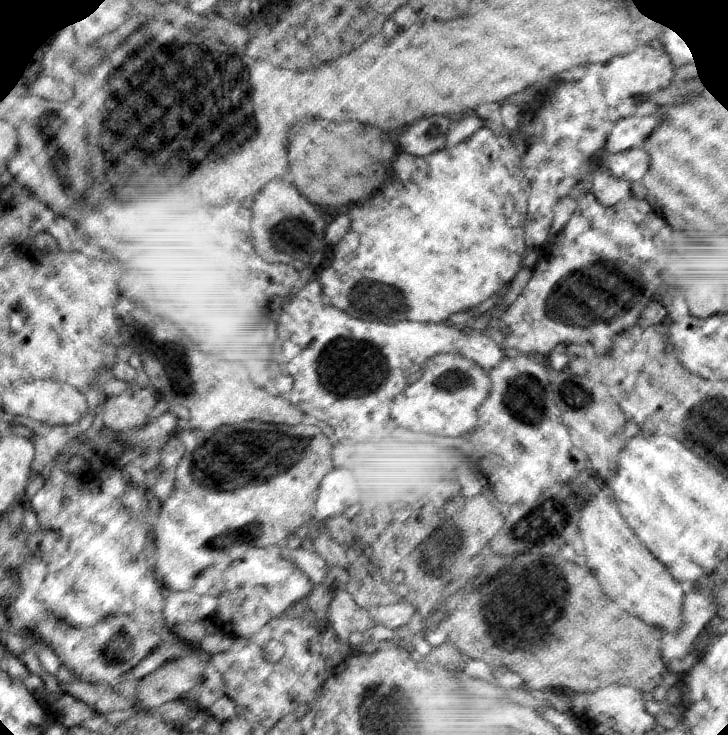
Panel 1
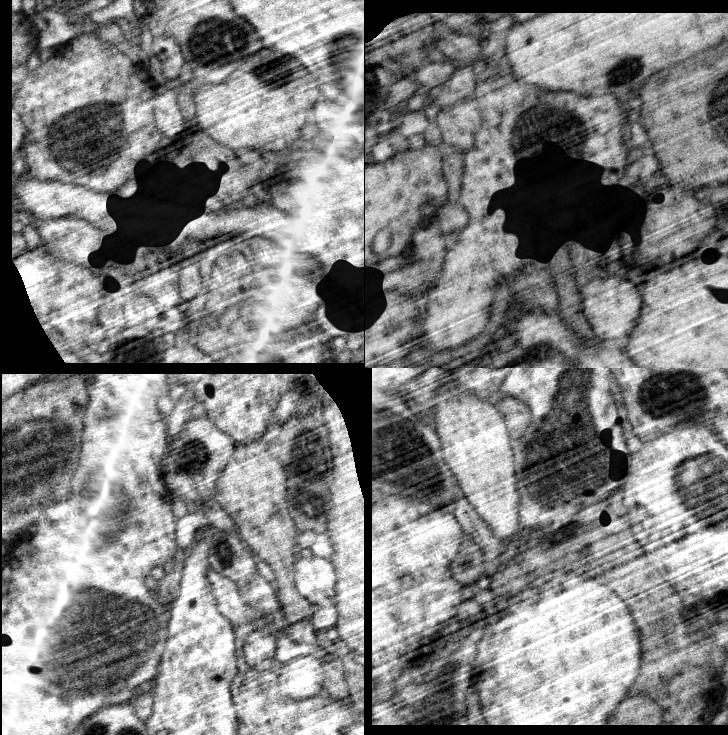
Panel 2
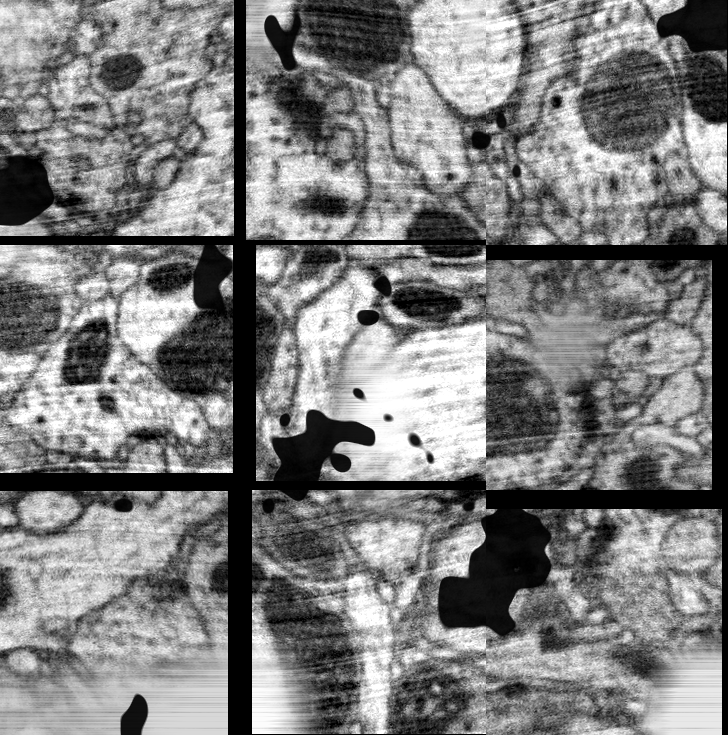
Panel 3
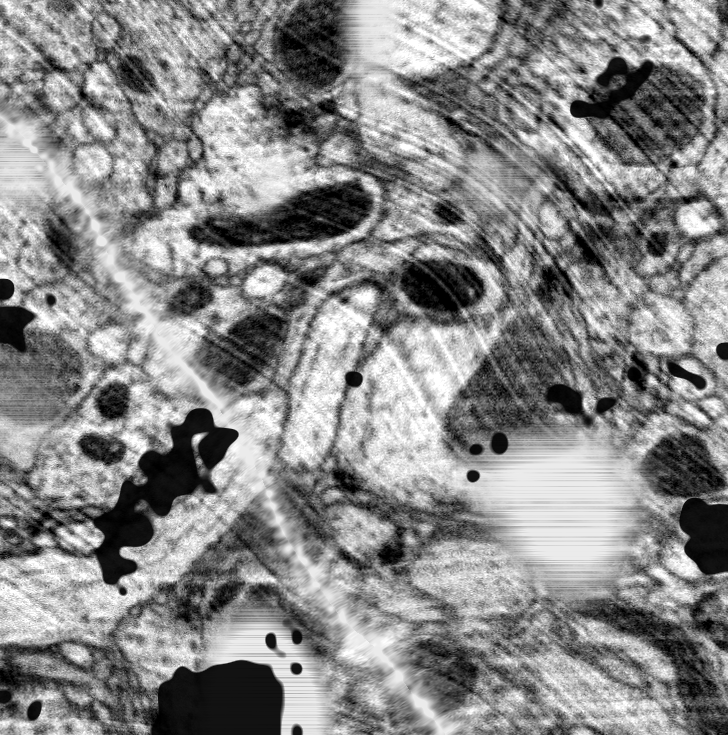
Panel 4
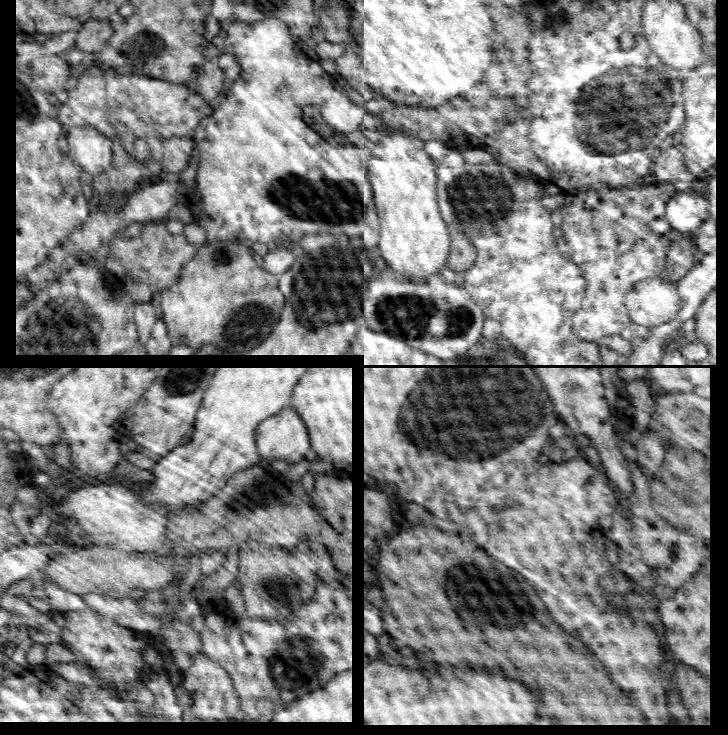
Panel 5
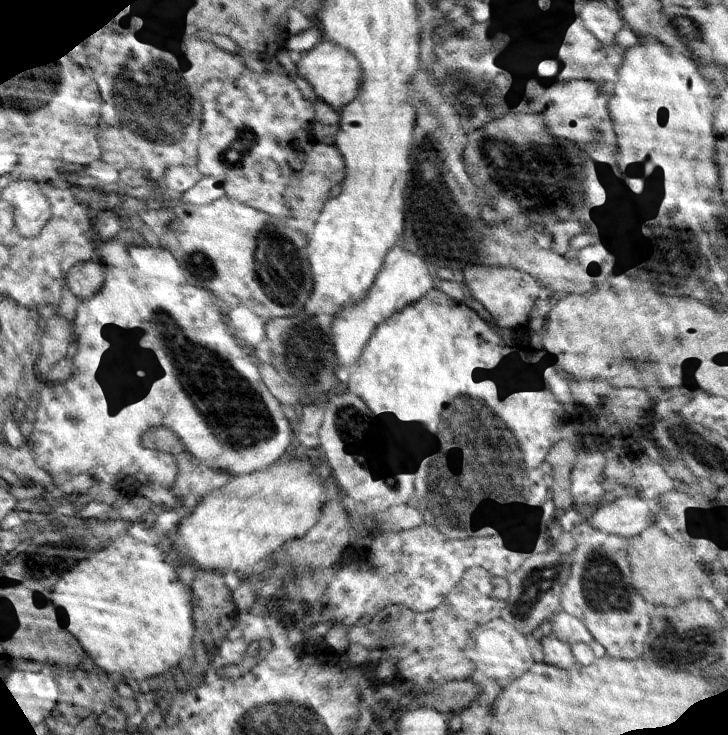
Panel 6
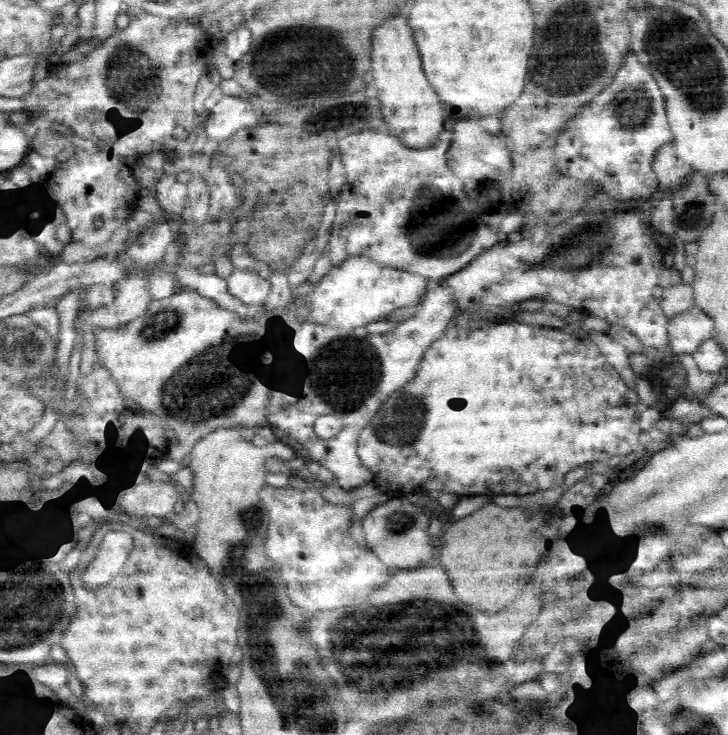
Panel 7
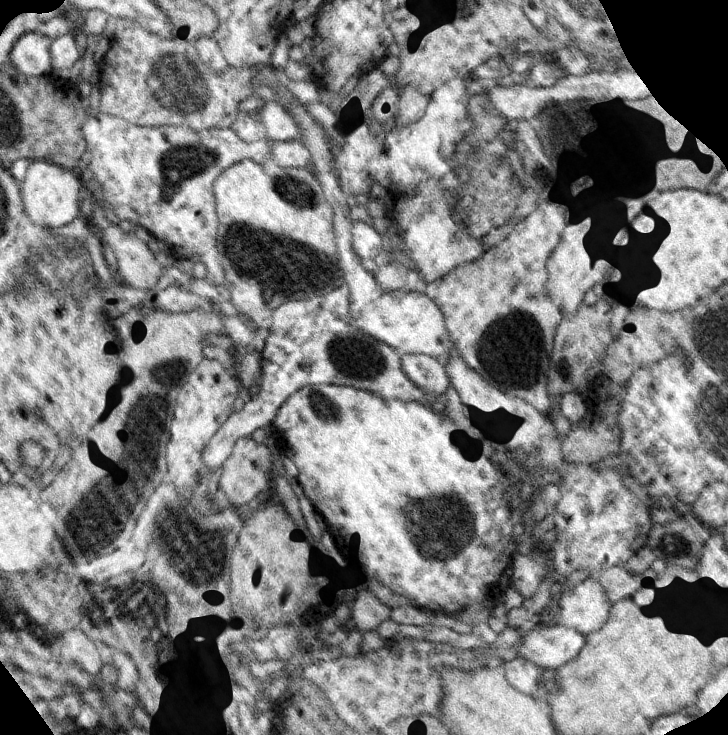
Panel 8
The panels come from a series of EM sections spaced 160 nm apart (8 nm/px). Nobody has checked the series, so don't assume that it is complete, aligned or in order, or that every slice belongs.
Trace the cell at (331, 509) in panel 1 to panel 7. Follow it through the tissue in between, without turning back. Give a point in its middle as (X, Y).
(252, 289)

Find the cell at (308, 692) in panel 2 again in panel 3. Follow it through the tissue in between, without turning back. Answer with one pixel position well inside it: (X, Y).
(662, 350)

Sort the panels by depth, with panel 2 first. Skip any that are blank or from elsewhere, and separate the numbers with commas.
2, 5, 6, 4, 3, 8, 7, 1

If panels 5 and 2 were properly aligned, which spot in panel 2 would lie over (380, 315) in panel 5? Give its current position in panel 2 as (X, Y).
(417, 394)

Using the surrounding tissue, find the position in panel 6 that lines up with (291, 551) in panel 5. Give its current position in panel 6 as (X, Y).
(492, 207)

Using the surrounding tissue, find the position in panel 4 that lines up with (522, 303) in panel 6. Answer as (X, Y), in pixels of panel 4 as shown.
(375, 544)

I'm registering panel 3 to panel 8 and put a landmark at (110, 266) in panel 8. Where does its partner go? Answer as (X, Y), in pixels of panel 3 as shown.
(125, 516)

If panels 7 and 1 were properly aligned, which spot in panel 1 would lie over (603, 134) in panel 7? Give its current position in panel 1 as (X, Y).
(685, 356)

